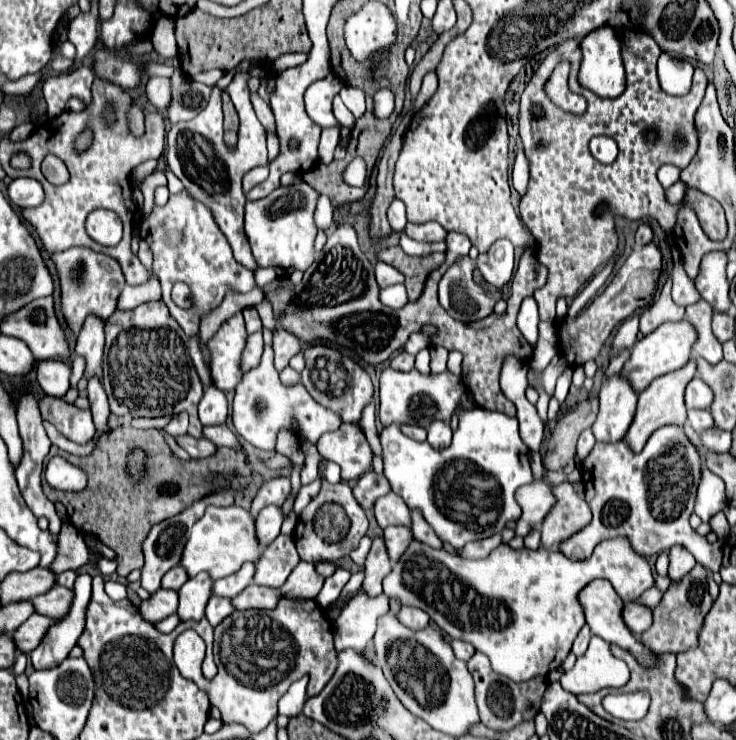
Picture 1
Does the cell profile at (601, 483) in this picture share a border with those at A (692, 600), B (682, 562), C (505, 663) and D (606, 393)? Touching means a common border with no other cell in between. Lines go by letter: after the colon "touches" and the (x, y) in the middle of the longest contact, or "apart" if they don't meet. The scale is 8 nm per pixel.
A: touches (702, 567)
B: touches (686, 549)
C: touches (599, 543)
D: touches (609, 442)

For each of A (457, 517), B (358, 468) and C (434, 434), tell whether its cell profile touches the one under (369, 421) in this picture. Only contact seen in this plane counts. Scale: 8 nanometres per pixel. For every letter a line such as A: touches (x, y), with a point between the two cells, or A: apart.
A: touches (381, 445)
B: touches (365, 438)
C: apart

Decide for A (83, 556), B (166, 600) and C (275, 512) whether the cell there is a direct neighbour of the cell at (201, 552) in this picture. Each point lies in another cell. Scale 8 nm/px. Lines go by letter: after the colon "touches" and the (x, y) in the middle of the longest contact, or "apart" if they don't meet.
A: apart
B: apart
C: touches (256, 533)

